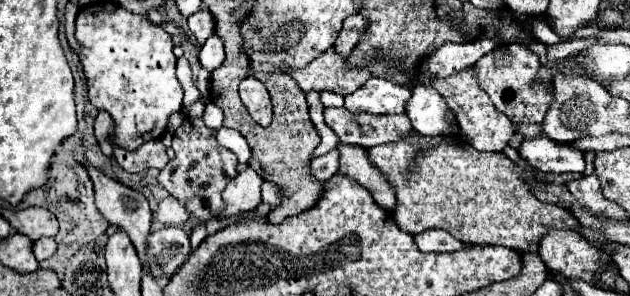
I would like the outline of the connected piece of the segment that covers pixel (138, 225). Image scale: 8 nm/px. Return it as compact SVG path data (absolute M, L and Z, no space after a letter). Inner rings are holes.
M82 146L76 148L72 154L74 154L74 158L76 158L76 160L88 170L88 174L90 174L90 180L92 180L92 184L94 184L94 194L96 194L96 208L100 210L100 214L102 214L110 224L118 224L122 230L126 230L126 234L130 236L130 240L132 240L132 244L134 244L138 256L140 256L142 260L146 260L146 252L148 252L148 248L146 248L146 238L148 238L148 234L150 234L152 212L150 212L148 200L144 198L144 194L130 190L128 186L124 186L124 184L120 184L120 182L108 178L104 172L100 172L100 170L94 168L94 166L90 166L90 162L88 162L86 156L84 156Z

